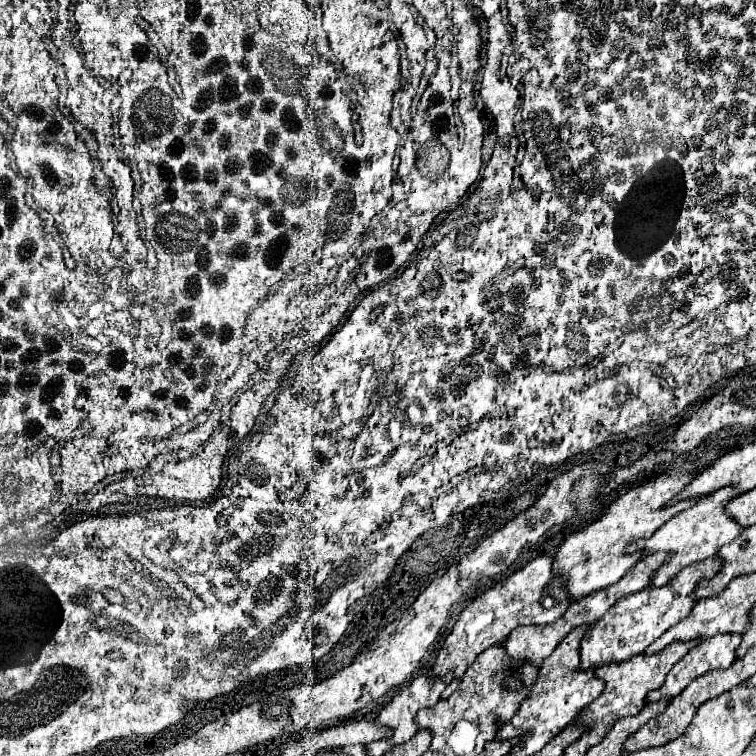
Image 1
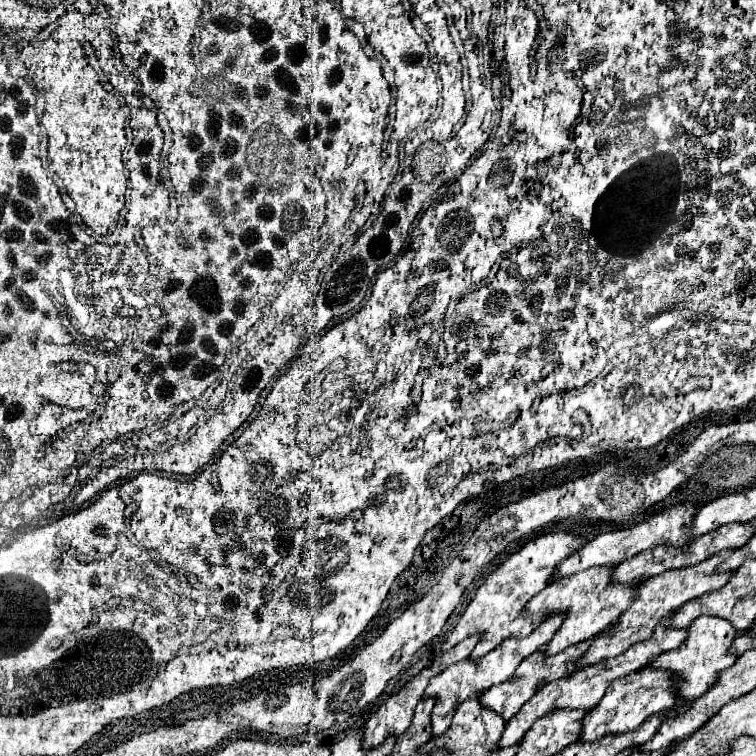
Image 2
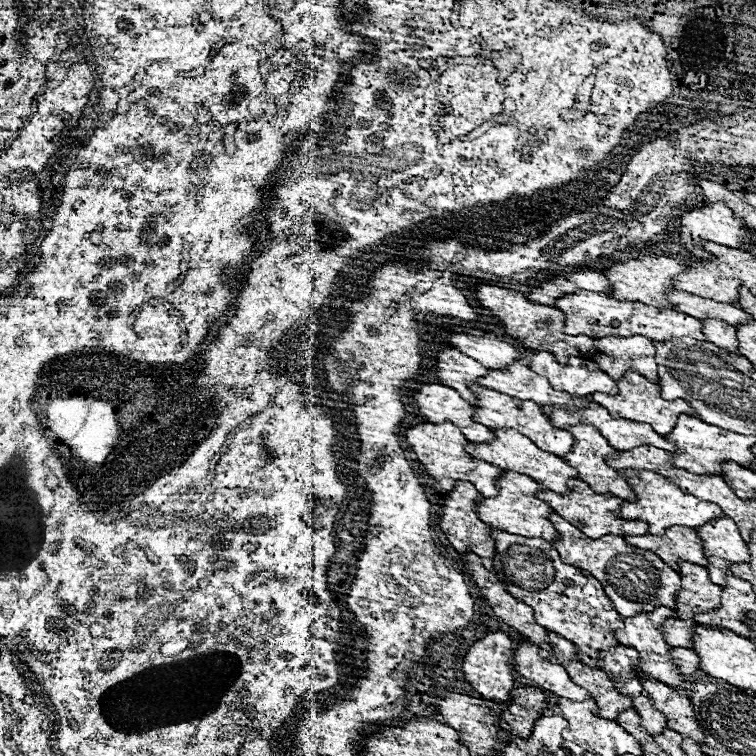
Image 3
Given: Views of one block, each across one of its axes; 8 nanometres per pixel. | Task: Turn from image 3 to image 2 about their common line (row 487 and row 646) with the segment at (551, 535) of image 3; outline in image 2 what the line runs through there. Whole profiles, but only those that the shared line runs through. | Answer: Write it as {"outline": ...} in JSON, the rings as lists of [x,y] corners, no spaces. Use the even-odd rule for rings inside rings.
{"outline":[[[552,616],[552,618],[544,620],[532,634],[528,634],[524,638],[504,640],[500,646],[496,646],[484,658],[480,658],[476,662],[462,660],[462,662],[450,666],[448,670],[440,672],[438,676],[434,676],[432,684],[428,684],[428,688],[426,688],[424,696],[422,696],[422,698],[426,698],[426,696],[436,698],[436,706],[432,710],[432,738],[436,738],[436,736],[444,734],[444,730],[448,730],[448,726],[452,722],[452,714],[456,712],[456,706],[460,706],[464,700],[468,700],[468,698],[472,698],[472,696],[476,696],[480,692],[486,692],[490,686],[508,680],[512,676],[512,672],[518,668],[520,660],[524,660],[524,656],[530,656],[532,652],[536,652],[536,648],[542,648],[548,642],[548,638],[562,624],[560,620],[564,620],[564,616]]]}

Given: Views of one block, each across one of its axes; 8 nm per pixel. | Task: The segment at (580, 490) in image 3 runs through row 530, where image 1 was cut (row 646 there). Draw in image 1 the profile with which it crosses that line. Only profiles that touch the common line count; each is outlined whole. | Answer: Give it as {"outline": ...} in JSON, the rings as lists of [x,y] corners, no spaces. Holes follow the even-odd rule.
{"outline":[[[714,556],[702,562],[696,562],[680,576],[672,578],[666,586],[650,586],[644,592],[624,596],[620,598],[604,618],[600,618],[592,630],[582,638],[582,666],[580,668],[598,668],[604,664],[612,664],[616,660],[628,660],[640,652],[644,652],[660,634],[664,634],[672,624],[678,624],[688,612],[696,606],[696,598],[690,598],[690,594],[696,590],[700,580],[710,580],[720,572],[722,562]]]}

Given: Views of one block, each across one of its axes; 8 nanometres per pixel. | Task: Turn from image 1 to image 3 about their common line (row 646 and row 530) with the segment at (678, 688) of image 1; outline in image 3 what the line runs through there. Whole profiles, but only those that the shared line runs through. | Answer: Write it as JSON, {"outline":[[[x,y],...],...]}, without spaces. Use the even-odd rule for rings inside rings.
{"outline":[[[712,518],[706,526],[698,526],[696,534],[702,540],[704,556],[708,558],[708,576],[718,586],[724,586],[724,566],[728,562],[748,562],[748,546],[742,540],[736,524],[724,518]]]}

